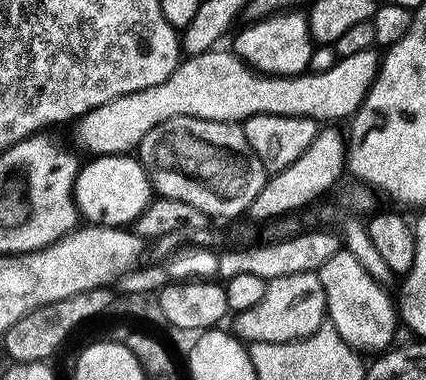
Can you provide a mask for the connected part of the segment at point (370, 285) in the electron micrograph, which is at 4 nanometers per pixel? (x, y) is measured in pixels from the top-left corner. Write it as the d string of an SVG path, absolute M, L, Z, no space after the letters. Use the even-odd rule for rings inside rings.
M341 251L325 263L318 274L327 292L327 316L330 324L360 355L382 355L396 344L395 332L401 329L401 318L396 302L391 302L388 290L375 282L373 275L361 267L354 252ZM395 341L395 342L394 342Z

